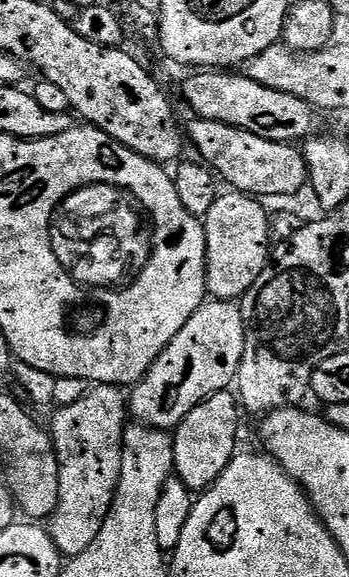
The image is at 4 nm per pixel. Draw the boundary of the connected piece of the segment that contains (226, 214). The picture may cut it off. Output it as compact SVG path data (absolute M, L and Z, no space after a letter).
M236 191L222 192L215 199L211 211L203 219L205 227L205 242L207 243L207 272L205 283L210 298L219 301L236 302L244 298L249 288L259 280L261 274L266 272L271 261L269 241L271 242L271 217L265 214L265 209L256 197L248 197L245 193Z

